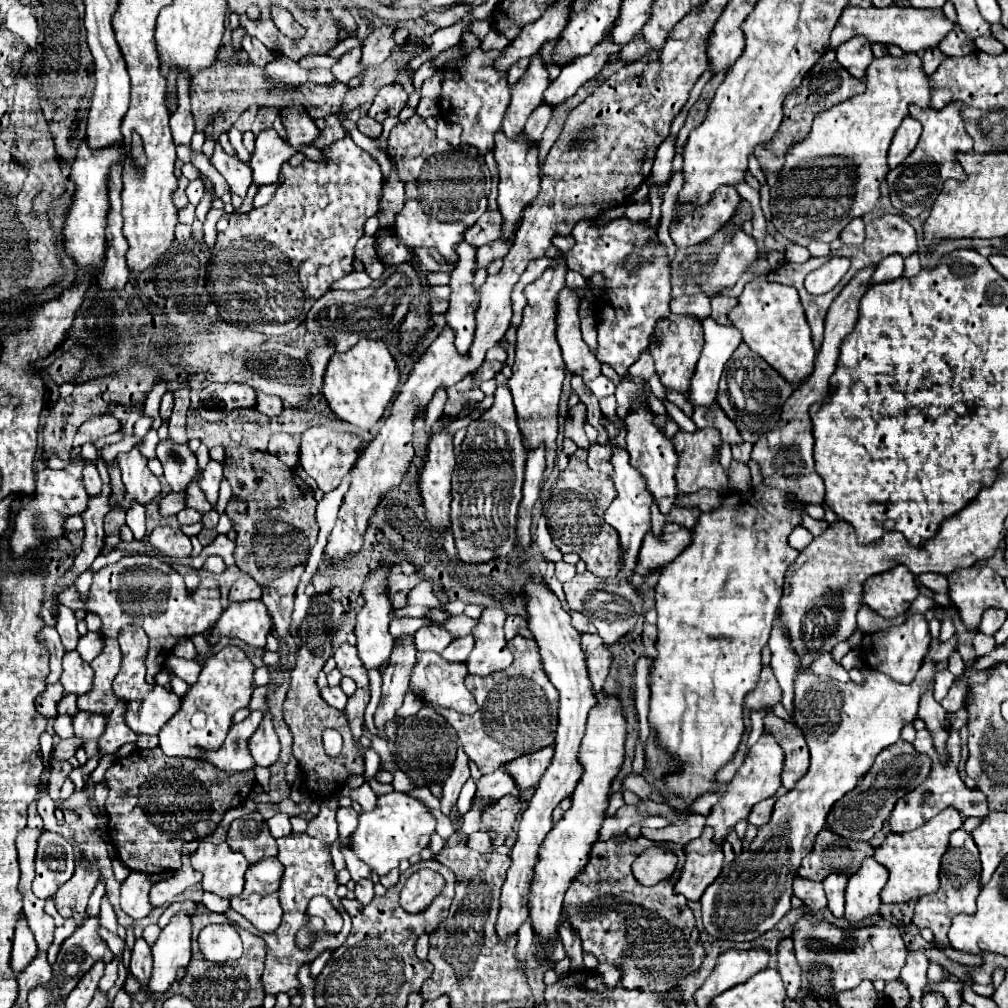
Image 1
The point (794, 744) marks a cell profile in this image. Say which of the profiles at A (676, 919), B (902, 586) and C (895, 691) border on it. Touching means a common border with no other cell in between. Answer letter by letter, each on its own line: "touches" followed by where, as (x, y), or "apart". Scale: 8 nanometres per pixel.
A: apart
B: apart
C: touches (809, 756)

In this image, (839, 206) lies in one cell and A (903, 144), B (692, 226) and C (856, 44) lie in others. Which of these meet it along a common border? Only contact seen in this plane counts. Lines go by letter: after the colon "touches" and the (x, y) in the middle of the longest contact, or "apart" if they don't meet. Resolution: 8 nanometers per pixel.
A: touches (891, 141)
B: apart
C: touches (866, 68)

